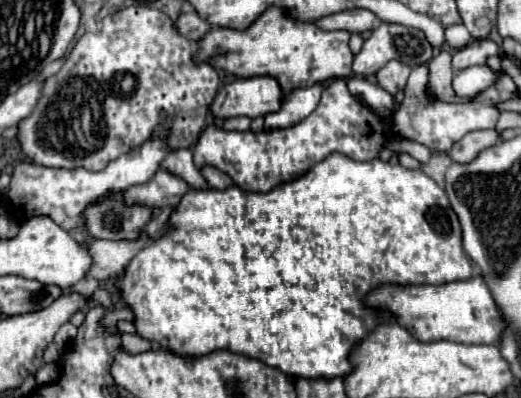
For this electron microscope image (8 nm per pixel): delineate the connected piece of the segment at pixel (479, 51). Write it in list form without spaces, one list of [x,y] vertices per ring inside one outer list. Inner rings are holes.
[[[473,40],[471,44],[459,48],[453,54],[453,70],[469,68],[475,64],[485,64],[489,56],[497,56],[501,48],[491,40]]]

